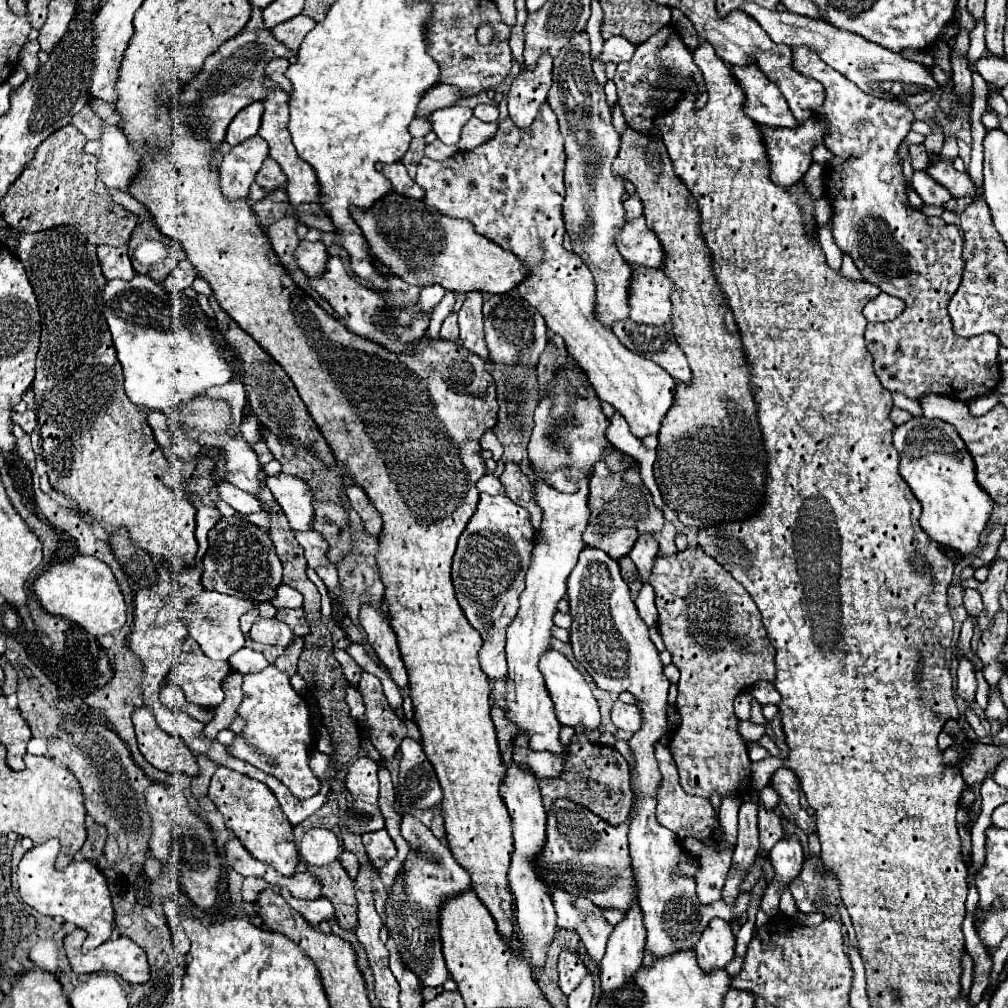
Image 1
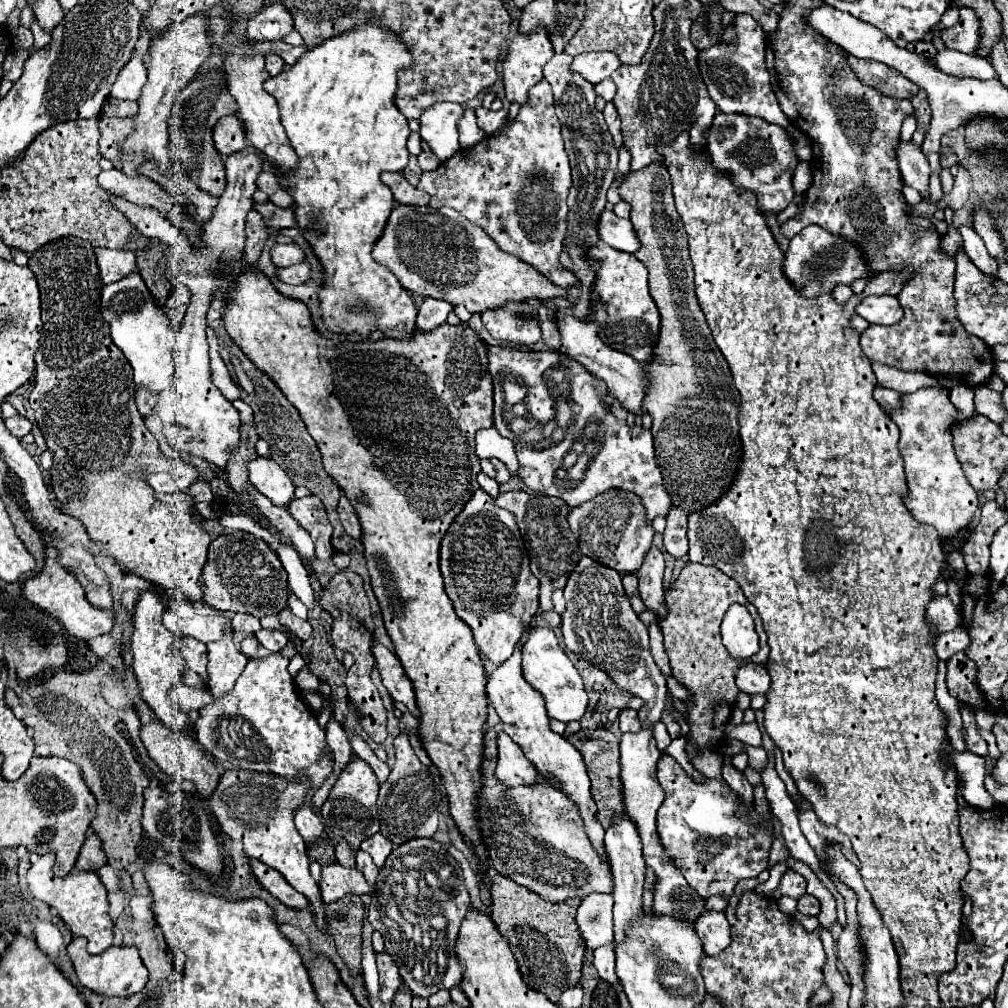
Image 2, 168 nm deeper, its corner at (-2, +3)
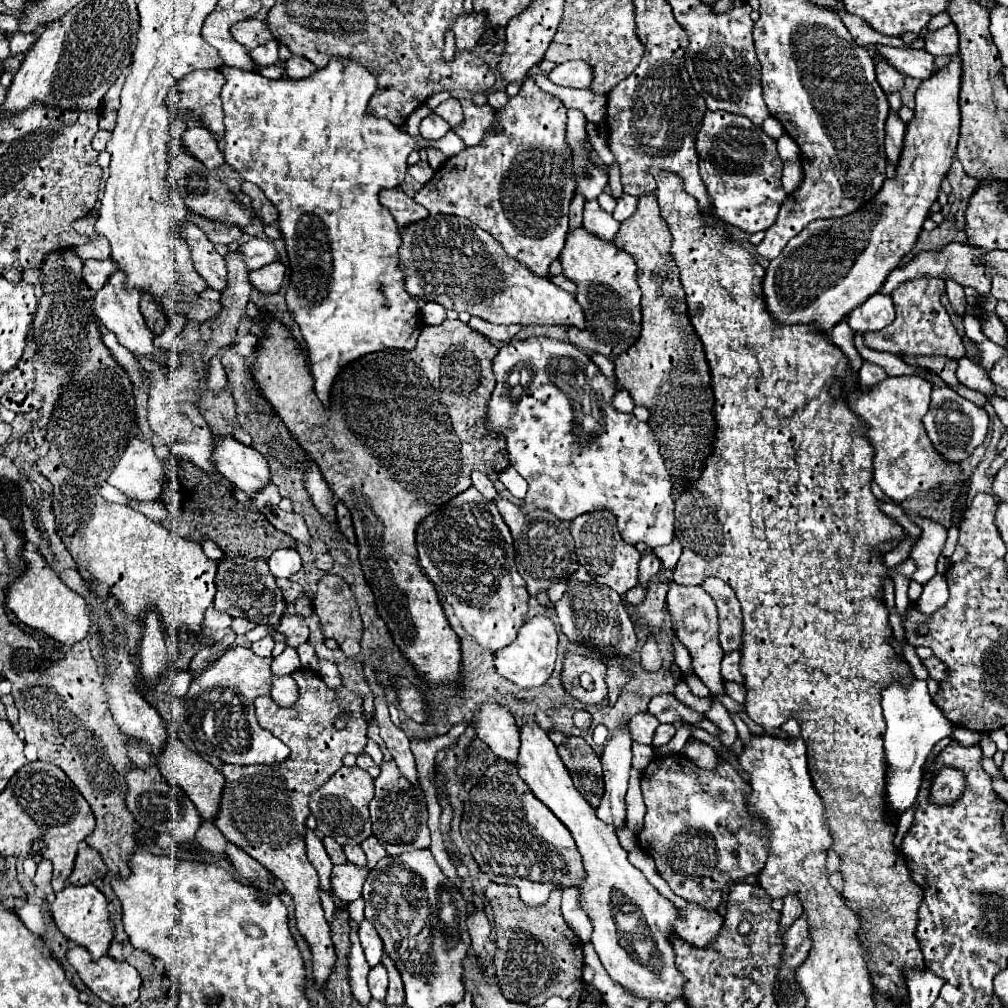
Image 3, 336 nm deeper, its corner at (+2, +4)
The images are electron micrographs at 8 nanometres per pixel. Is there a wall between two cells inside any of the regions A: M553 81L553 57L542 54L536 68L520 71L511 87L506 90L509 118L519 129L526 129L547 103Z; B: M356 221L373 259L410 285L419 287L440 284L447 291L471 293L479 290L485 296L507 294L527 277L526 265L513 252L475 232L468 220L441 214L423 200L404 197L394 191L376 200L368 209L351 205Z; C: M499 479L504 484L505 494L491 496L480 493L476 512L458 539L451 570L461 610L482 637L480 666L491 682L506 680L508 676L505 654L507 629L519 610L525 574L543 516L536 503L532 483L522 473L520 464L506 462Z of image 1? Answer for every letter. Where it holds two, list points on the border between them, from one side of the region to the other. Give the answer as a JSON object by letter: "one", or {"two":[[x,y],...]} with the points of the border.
{"A":"one","B":"one","C":{"two":[[505,492],[514,502],[521,505],[527,511],[531,525],[536,533]]}}

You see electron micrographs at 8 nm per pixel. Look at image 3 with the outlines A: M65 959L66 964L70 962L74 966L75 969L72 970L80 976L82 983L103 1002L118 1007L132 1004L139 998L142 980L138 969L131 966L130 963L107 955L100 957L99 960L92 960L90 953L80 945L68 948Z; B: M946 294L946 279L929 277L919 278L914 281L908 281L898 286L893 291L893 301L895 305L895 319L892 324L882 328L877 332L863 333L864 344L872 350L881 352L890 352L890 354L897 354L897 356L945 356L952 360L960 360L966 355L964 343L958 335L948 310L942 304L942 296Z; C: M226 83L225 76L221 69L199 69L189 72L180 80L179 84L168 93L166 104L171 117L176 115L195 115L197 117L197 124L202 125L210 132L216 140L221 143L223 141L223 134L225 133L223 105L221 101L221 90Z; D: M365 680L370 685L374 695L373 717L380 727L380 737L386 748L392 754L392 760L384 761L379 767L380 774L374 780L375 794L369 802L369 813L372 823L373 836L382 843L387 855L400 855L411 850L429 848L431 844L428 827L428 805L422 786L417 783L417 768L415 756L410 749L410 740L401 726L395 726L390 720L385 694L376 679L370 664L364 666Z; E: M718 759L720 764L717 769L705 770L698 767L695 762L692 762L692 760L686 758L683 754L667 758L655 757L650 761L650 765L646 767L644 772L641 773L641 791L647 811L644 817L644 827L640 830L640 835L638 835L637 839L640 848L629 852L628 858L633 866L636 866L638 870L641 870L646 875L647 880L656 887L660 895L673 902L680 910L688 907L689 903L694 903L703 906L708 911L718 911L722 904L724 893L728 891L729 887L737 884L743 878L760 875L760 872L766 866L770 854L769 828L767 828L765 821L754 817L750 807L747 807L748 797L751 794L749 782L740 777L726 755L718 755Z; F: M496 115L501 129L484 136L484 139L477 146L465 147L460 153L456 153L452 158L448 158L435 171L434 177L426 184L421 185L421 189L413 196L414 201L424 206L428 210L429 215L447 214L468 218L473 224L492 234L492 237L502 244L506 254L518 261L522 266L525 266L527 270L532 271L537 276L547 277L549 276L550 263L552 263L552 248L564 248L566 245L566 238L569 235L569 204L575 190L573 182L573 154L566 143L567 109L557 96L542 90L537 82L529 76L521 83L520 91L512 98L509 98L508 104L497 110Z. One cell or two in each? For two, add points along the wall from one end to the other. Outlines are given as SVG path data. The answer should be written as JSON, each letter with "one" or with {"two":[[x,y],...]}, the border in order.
{"A":"one","B":"one","C":"one","D":{"two":[[392,759],[401,773],[413,783],[416,783]]},"E":{"two":[[639,849],[643,849],[651,857],[655,868],[667,884],[689,902]]},"F":"one"}

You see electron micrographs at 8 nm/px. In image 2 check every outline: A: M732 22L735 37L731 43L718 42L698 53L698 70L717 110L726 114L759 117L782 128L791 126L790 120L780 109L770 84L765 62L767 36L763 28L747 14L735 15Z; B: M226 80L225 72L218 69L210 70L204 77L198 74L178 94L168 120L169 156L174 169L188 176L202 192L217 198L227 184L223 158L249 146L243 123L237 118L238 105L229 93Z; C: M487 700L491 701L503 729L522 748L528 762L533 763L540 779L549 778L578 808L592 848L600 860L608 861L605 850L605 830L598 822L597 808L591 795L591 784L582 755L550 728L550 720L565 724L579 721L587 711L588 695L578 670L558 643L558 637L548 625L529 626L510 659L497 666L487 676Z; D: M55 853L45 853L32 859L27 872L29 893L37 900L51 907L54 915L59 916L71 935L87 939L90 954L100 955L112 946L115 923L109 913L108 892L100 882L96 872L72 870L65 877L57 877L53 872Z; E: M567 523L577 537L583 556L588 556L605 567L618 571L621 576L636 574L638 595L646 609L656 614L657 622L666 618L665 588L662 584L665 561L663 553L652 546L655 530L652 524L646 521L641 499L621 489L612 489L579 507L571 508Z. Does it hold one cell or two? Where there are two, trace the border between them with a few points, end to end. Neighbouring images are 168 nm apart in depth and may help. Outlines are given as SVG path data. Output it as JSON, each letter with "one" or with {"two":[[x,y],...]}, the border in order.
{"A":"one","B":{"two":[[236,114],[222,116],[211,130],[213,146],[222,158]]},"C":{"two":[[520,643],[521,676],[543,698],[545,711],[550,719]]},"D":"one","E":{"two":[[651,545],[644,559],[636,573]]}}

